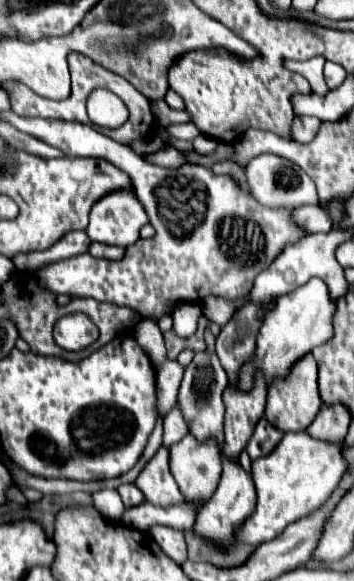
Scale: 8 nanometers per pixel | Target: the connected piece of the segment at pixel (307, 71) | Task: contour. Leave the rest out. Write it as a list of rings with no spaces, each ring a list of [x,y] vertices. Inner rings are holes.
[[[313,57],[307,61],[283,61],[283,65],[295,73],[299,73],[311,83],[313,93],[317,95],[327,95],[329,89],[325,85],[323,79],[323,65],[325,65],[325,57]]]

